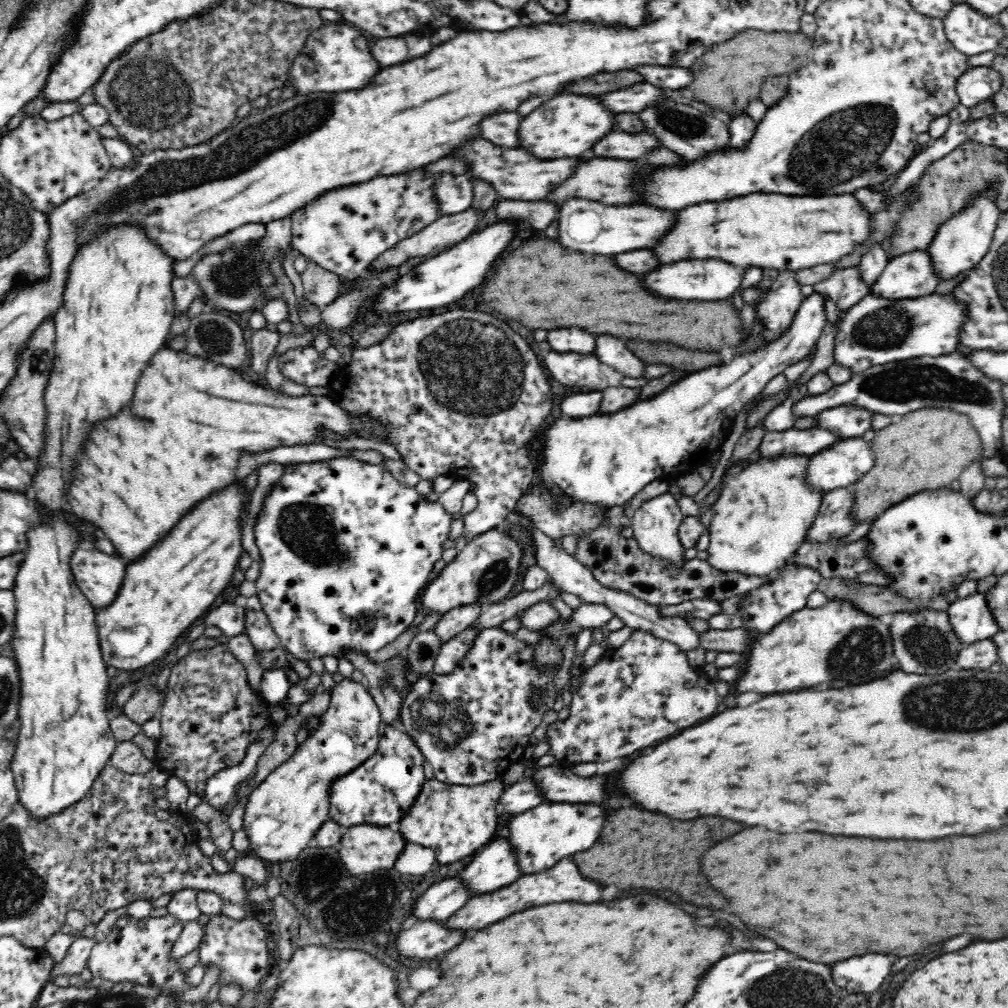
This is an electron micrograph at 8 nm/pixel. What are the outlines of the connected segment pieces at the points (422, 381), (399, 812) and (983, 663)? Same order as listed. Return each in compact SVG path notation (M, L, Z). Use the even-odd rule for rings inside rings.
M450 310L444 314L428 316L428 318L410 319L410 322L404 320L404 324L390 326L387 334L388 336L377 344L368 348L355 349L349 362L338 370L327 386L324 386L324 389L327 390L326 394L336 404L347 410L349 414L362 414L363 412L363 414L373 416L373 418L379 418L389 430L387 440L402 454L402 460L406 466L419 474L421 479L434 480L439 476L447 475L453 481L468 480L473 484L473 491L478 499L477 507L472 512L462 516L465 524L463 536L470 541L488 529L496 528L514 510L521 496L531 485L535 466L531 448L538 432L544 428L544 420L552 414L552 408L554 408L552 386L548 381L548 376L544 374L545 369L540 365L540 360L534 354L534 350L530 348L530 344L520 334L510 330L506 322L494 318L492 314L474 312L474 310L470 310L470 312L468 310Z
M386 723L379 726L379 748L376 755L370 757L366 762L355 768L347 775L335 780L330 795L330 816L329 818L346 828L358 825L390 826L398 822L402 816L406 816L410 804L416 800L422 785L426 782L424 777L424 760L418 745L412 741L412 737L402 728L394 728Z
M988 638L964 645L956 659L956 667L968 670L970 668L994 669L999 662L998 647L991 638Z

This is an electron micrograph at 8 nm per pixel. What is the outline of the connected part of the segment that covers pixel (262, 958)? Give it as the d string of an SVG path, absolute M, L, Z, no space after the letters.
M222 914L212 917L205 925L205 935L199 946L199 962L206 968L207 976L219 980L220 984L239 984L244 991L254 988L265 977L274 956L274 948L268 942L264 927L253 917L239 922Z

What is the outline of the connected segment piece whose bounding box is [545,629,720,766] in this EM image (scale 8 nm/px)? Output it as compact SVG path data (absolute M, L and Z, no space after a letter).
M634 629L631 632L630 637L618 648L612 652L610 658L606 661L598 663L596 666L589 668L583 675L582 684L578 691L573 694L569 717L564 721L554 721L549 724L547 731L548 743L550 743L549 753L554 755L559 763L566 764L568 766L580 763L580 762L608 762L608 760L614 760L614 758L624 758L624 756L630 756L642 748L648 748L648 746L654 746L656 742L654 740L664 740L664 738L670 738L674 734L678 734L680 730L684 728L690 728L702 720L708 720L716 714L718 710L718 694L716 694L716 688L714 688L714 682L712 682L707 675L705 675L699 668L694 668L690 665L688 657L686 657L686 651L682 650L678 645L664 640L662 638L655 637L644 630Z

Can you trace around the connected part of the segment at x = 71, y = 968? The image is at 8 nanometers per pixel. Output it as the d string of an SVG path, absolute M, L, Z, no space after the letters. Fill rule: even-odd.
M95 935L74 938L62 961L55 963L50 981L54 981L57 976L62 976L62 974L80 974L86 968L92 947L96 946L97 942Z

